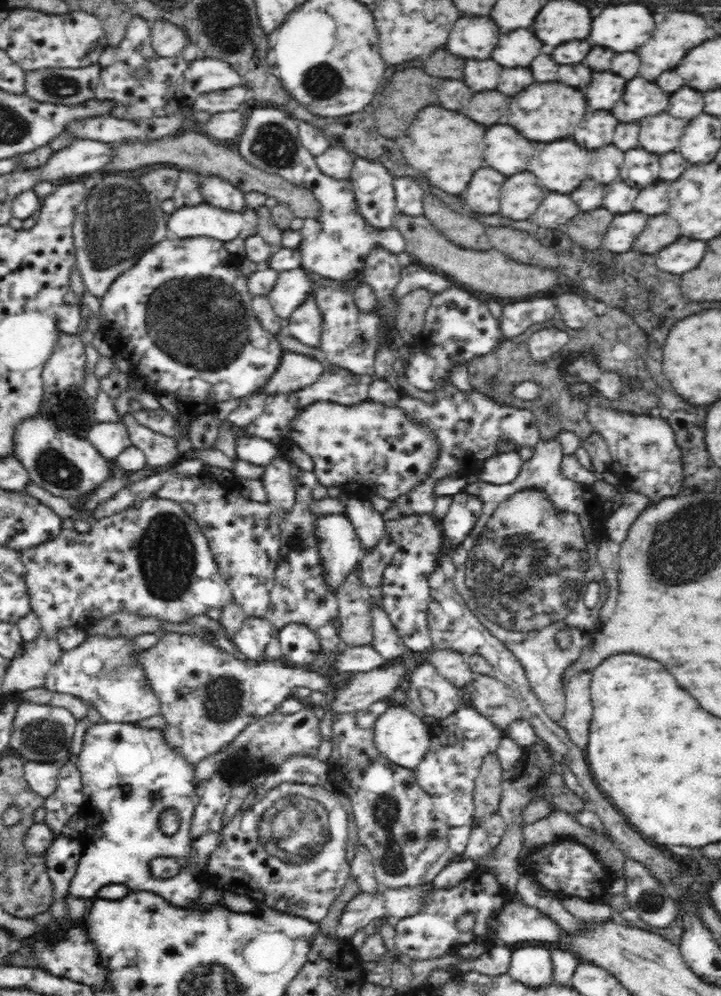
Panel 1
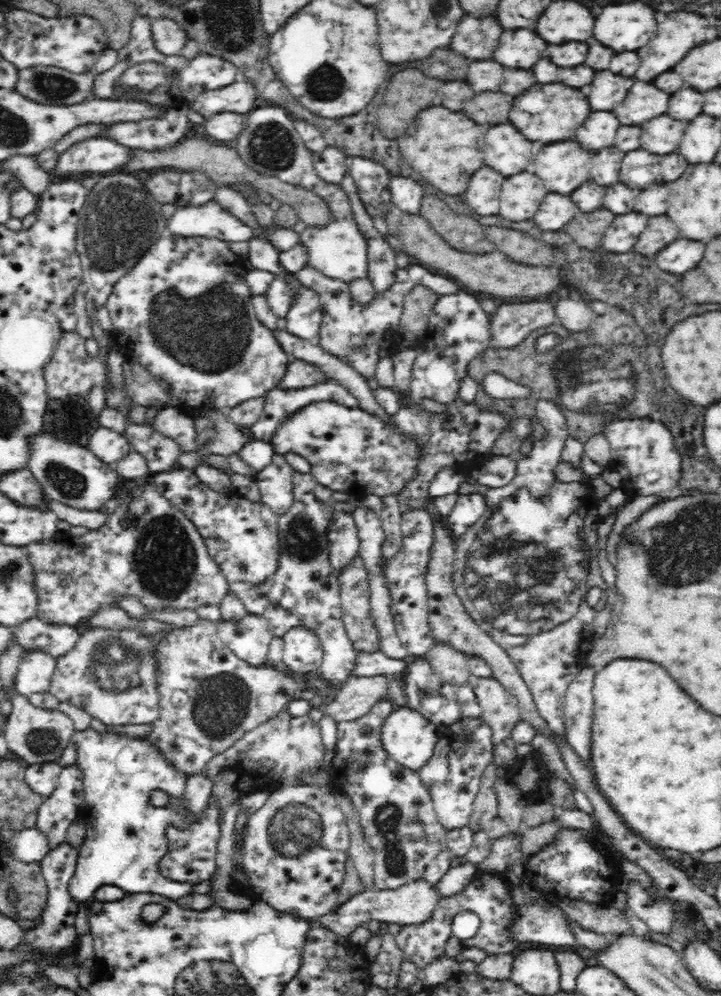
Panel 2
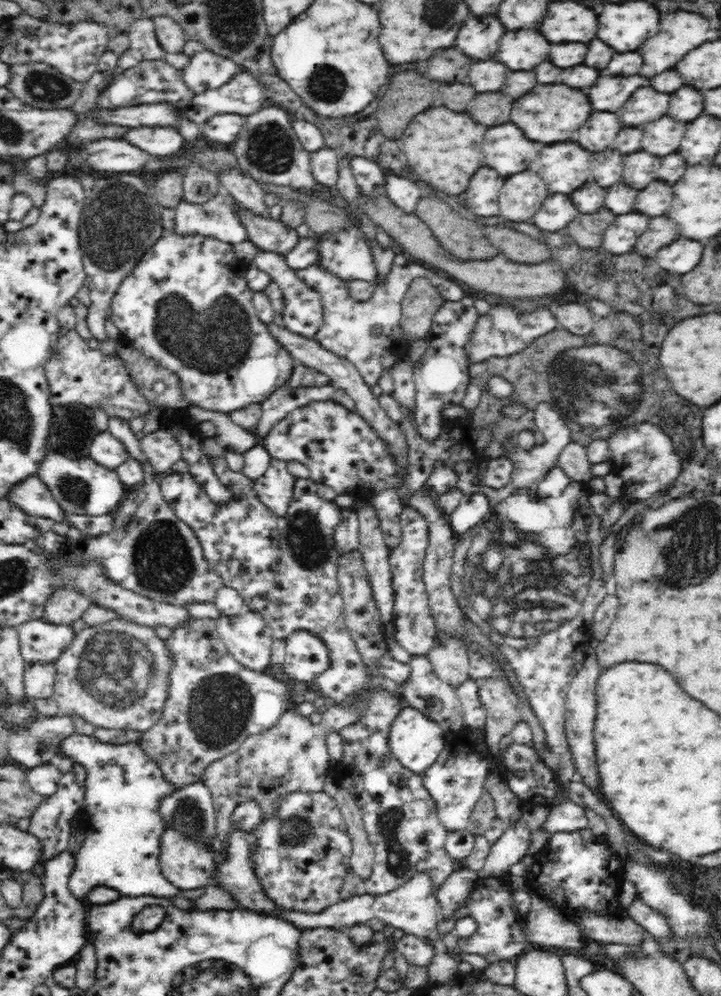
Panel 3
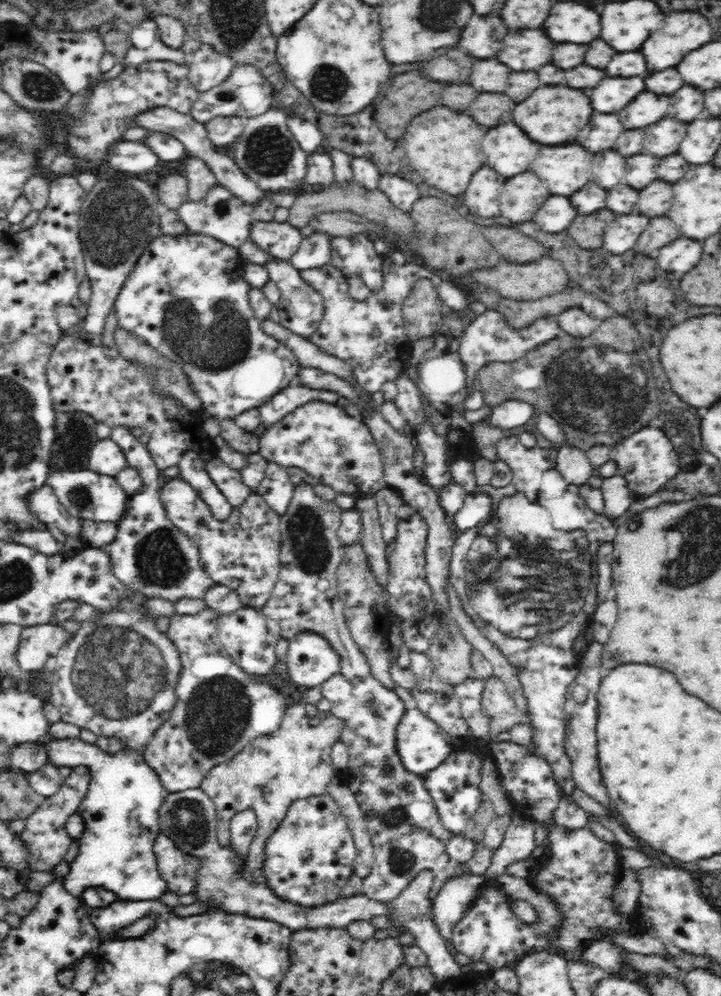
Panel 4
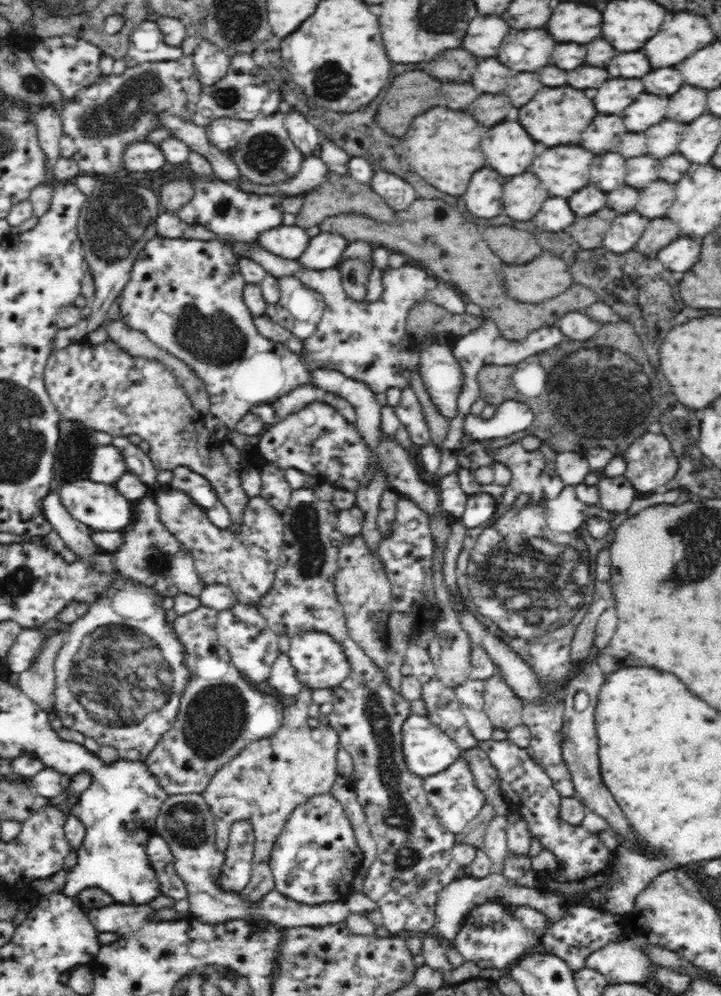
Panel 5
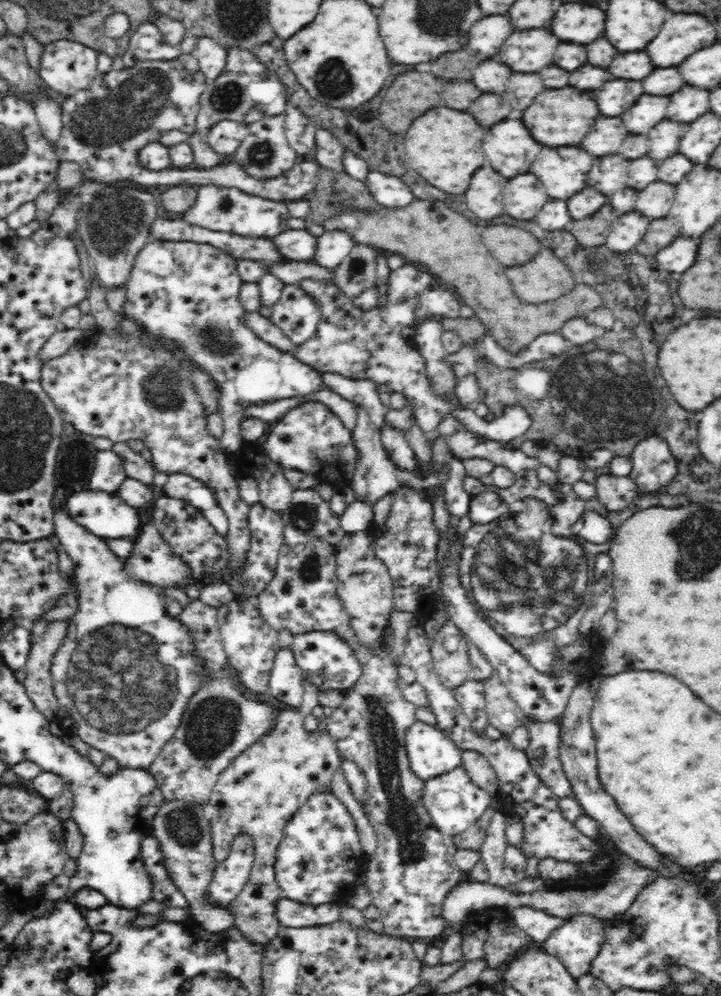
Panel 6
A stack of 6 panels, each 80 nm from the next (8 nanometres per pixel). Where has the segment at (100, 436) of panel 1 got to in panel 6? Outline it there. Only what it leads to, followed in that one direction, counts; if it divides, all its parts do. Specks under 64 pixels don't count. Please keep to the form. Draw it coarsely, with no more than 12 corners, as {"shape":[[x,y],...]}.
{"shape":[[112,450],[97,452],[88,490],[118,495],[127,478]]}

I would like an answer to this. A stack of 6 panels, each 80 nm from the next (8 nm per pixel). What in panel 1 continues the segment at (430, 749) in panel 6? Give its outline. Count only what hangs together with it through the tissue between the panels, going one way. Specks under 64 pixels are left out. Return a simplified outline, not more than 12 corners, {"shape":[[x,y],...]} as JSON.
{"shape":[[409,705],[388,707],[373,742],[389,763],[416,768],[430,725]]}

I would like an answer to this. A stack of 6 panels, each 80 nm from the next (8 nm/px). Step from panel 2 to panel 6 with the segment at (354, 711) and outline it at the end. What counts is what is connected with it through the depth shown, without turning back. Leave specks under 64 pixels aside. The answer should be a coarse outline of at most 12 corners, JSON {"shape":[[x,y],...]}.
{"shape":[[280,711],[209,796],[215,862],[250,835],[230,904],[271,942],[284,898],[273,864],[285,824],[344,764],[334,739]]}

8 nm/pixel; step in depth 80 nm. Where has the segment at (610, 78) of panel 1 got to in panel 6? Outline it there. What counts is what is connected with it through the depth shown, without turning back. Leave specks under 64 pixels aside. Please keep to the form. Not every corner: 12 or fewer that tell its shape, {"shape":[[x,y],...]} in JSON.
{"shape":[[610,80],[596,102],[604,116],[620,116],[642,94],[636,80]]}

